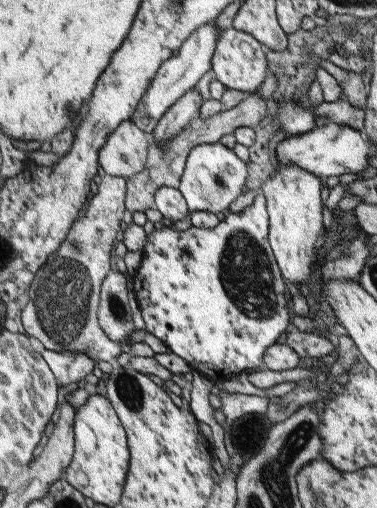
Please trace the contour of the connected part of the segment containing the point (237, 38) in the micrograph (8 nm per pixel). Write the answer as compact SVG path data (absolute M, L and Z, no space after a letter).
M233 28L223 30L212 58L214 78L226 89L239 90L247 94L256 92L267 76L267 60L265 60L263 45L252 34Z

